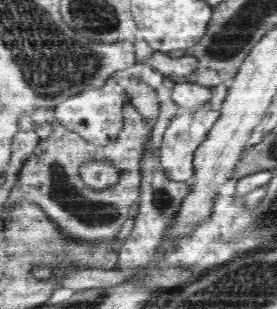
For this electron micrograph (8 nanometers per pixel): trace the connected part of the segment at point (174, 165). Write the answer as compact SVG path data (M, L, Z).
M202 108L175 115L159 148L161 167L169 180L187 181L193 176L193 155L219 119L220 111Z

